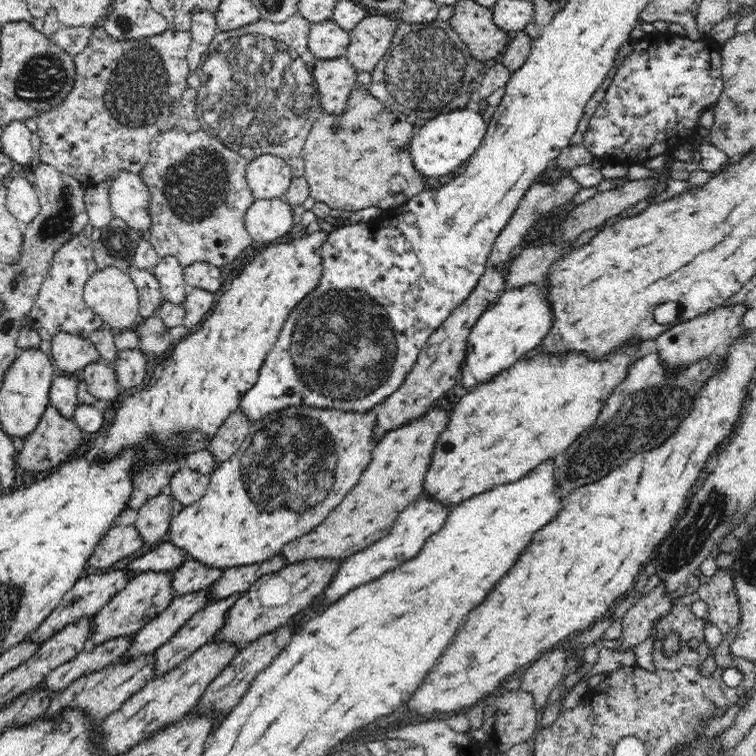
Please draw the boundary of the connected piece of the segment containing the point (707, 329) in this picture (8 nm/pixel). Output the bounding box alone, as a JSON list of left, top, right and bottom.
[656,303,746,370]

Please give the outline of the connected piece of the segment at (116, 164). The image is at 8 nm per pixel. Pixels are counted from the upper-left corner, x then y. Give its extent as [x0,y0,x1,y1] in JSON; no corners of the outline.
[37,27,192,189]

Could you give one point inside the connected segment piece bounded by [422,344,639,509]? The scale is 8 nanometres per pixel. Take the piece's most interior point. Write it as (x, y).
(534, 411)

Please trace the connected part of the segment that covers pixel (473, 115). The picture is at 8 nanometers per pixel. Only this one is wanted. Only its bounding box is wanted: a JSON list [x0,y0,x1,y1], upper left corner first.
[409,104,487,178]

